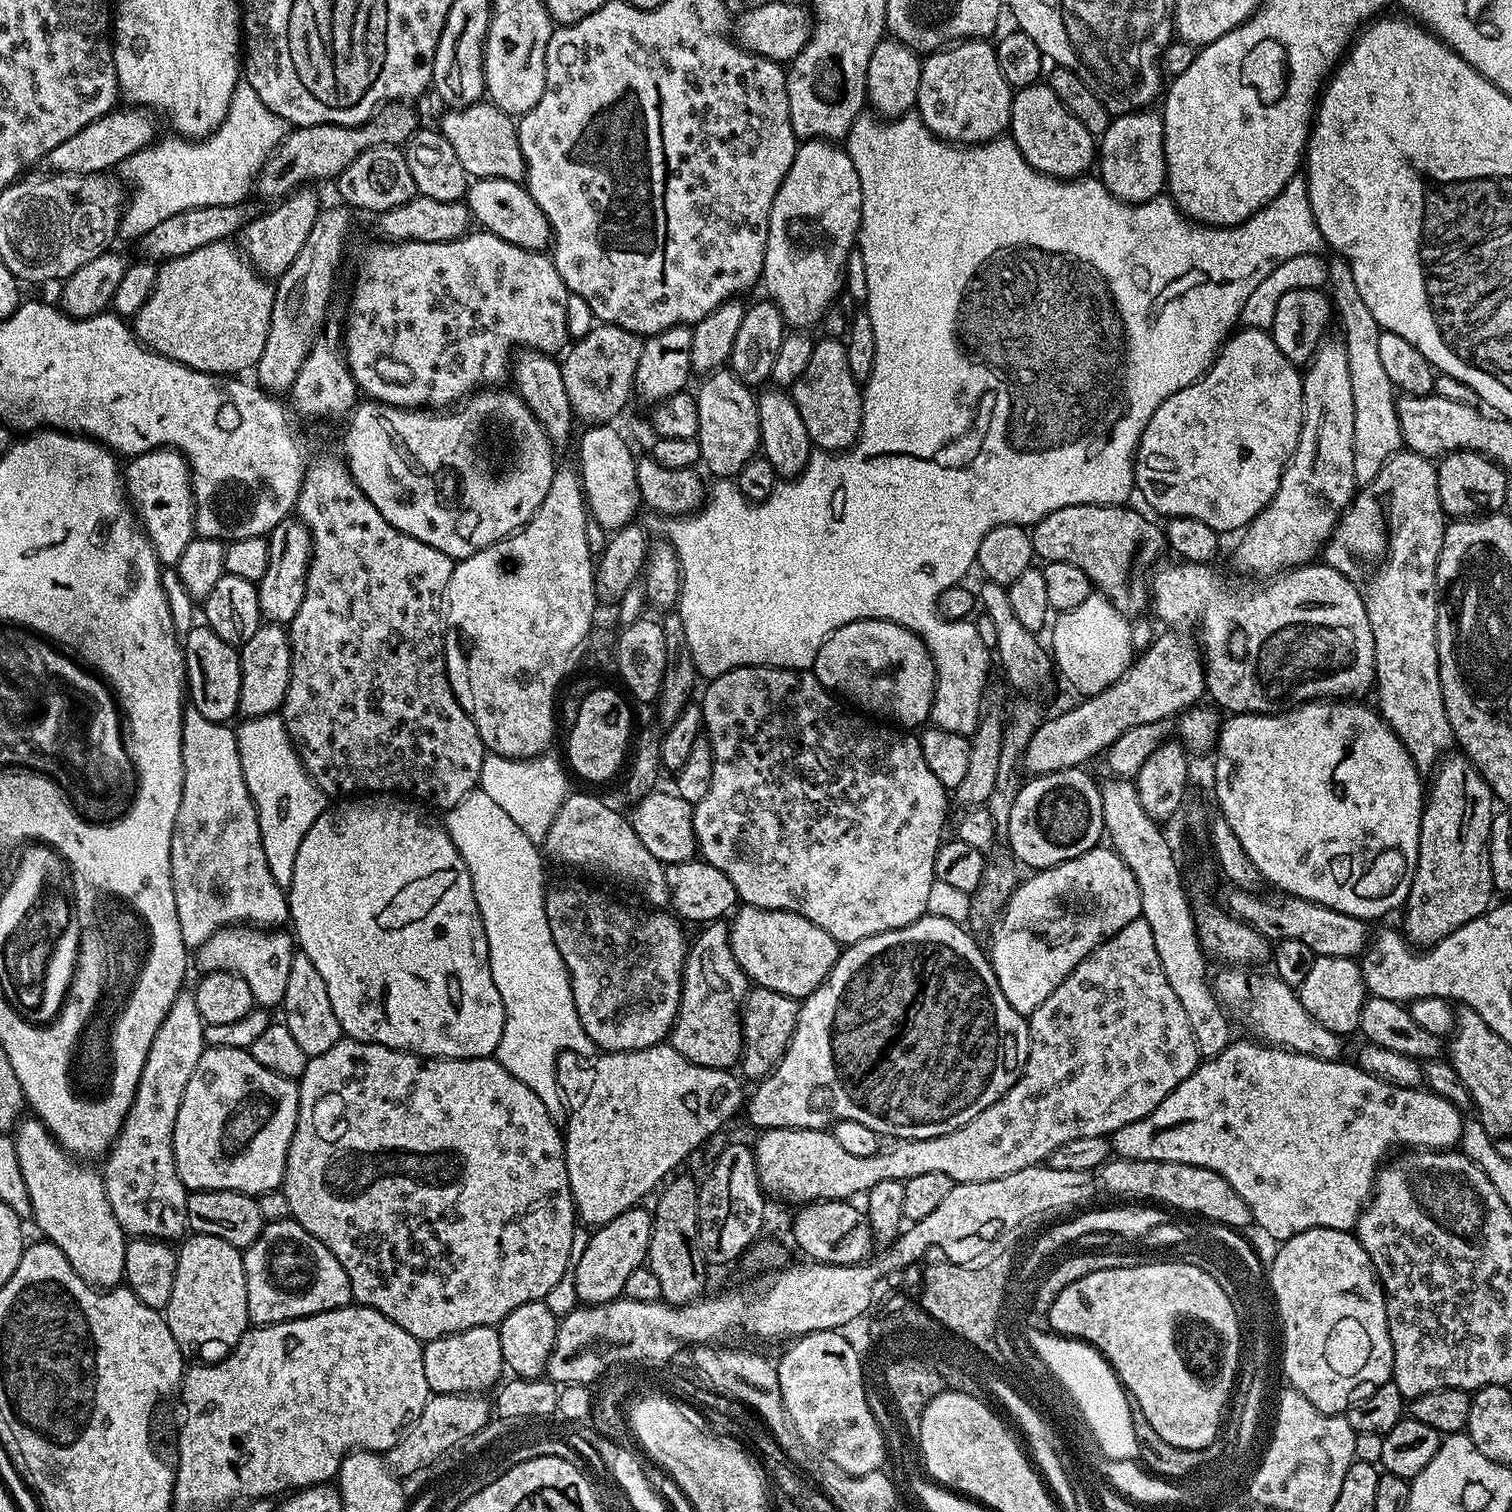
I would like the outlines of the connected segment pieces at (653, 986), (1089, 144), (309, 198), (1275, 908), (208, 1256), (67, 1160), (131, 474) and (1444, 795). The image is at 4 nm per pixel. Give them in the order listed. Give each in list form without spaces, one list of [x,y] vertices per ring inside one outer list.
[[[552,888],[547,889],[544,897],[544,909],[546,910],[546,922],[550,922],[550,934],[554,934],[554,946],[558,946],[558,954],[562,954],[562,962],[566,962],[568,977],[572,983],[574,994],[574,1006],[578,1010],[578,1018],[586,1030],[589,1041],[600,1047],[601,1053],[606,1052],[633,1052],[649,1048],[655,1044],[665,1043],[669,1039],[672,1027],[678,1014],[678,1006],[682,998],[682,982],[684,981],[684,963],[688,958],[690,947],[689,937],[684,937],[685,925],[671,911],[648,910],[643,912],[640,908],[627,908],[592,888]]]
[[[1037,82],[1025,88],[1015,89],[1012,97],[1010,139],[1016,143],[1022,158],[1026,158],[1030,166],[1034,166],[1034,170],[1045,172],[1048,176],[1058,176],[1062,180],[1071,180],[1085,175],[1091,169],[1088,168],[1091,164],[1093,167],[1098,156],[1097,141],[1088,133],[1086,126],[1082,126],[1082,122],[1074,118],[1072,111],[1062,103],[1058,94],[1054,94],[1054,90],[1046,82]]]
[[[312,186],[293,191],[277,204],[280,205],[270,209],[265,216],[257,220],[249,219],[242,228],[242,251],[252,261],[253,268],[265,278],[278,278],[290,266],[290,262],[298,258],[298,250],[302,250],[306,237],[310,235],[310,226],[314,226],[316,215],[322,207],[322,201],[316,197]]]
[[[1232,890],[1226,903],[1228,911],[1235,920],[1249,924],[1254,930],[1263,934],[1269,942],[1295,938],[1310,946],[1317,956],[1326,958],[1359,958],[1364,955],[1370,941],[1369,925],[1350,914],[1342,914],[1338,910],[1330,910],[1330,906],[1322,906],[1318,902],[1310,902],[1306,898],[1281,894],[1279,891],[1269,891],[1269,896],[1260,896],[1259,891],[1242,892]]]
[[[210,1234],[189,1235],[179,1245],[174,1290],[170,1290],[170,1302],[162,1311],[185,1357],[215,1364],[229,1356],[250,1327],[243,1251],[222,1238],[210,1238]]]
[[[21,1119],[14,1129],[14,1139],[18,1166],[22,1168],[22,1182],[26,1182],[26,1194],[32,1207],[31,1223],[34,1222],[40,1227],[40,1232],[44,1235],[41,1237],[47,1243],[58,1246],[58,1250],[66,1254],[70,1266],[74,1266],[74,1270],[87,1284],[101,1290],[117,1287],[124,1278],[128,1240],[122,1226],[118,1226],[118,1218],[114,1218],[114,1210],[110,1210],[110,1198],[106,1198],[103,1175],[97,1169],[95,1172],[94,1169],[87,1168],[84,1165],[87,1163],[81,1162],[71,1152],[67,1152],[52,1137],[52,1133],[41,1120]]]
[[[155,448],[131,457],[122,472],[124,491],[143,527],[148,541],[154,546],[154,554],[161,565],[175,566],[182,558],[186,546],[196,536],[196,496],[192,492],[192,470],[188,467],[188,457],[174,448]]]
[[[1462,754],[1445,757],[1433,778],[1420,819],[1414,881],[1402,914],[1405,939],[1418,948],[1432,947],[1487,912],[1496,892],[1491,855],[1492,819],[1496,813],[1492,788]]]

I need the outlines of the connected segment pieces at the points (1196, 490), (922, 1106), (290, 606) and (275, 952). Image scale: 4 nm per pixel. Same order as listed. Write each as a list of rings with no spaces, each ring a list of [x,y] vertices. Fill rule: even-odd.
[[[1245,328],[1233,331],[1224,345],[1220,347],[1216,354],[1216,359],[1212,362],[1212,367],[1204,373],[1200,379],[1195,380],[1190,386],[1178,390],[1170,398],[1154,410],[1150,422],[1146,422],[1146,430],[1142,430],[1140,441],[1136,447],[1136,458],[1134,461],[1134,488],[1137,493],[1144,495],[1144,500],[1156,512],[1161,512],[1164,518],[1175,516],[1185,516],[1186,518],[1197,519],[1212,527],[1216,533],[1225,532],[1239,533],[1252,523],[1252,519],[1261,512],[1274,498],[1274,494],[1280,485],[1280,479],[1284,473],[1284,468],[1288,464],[1288,459],[1294,454],[1298,446],[1298,438],[1302,430],[1302,372],[1297,365],[1290,363],[1286,354],[1278,350],[1274,338],[1263,328]]]
[[[925,914],[918,917],[914,922],[910,922],[910,926],[899,928],[898,930],[890,930],[882,934],[874,934],[870,938],[862,938],[858,942],[847,945],[841,951],[840,957],[834,962],[834,966],[830,970],[830,974],[823,982],[818,985],[812,992],[807,993],[803,997],[800,1013],[798,1014],[798,1022],[794,1026],[794,1034],[790,1038],[790,1042],[784,1051],[784,1057],[776,1063],[776,1069],[763,1080],[755,1085],[756,1088],[751,1089],[750,1095],[746,1100],[746,1113],[748,1112],[748,1120],[756,1127],[756,1130],[765,1128],[822,1128],[827,1129],[829,1125],[837,1120],[849,1120],[850,1122],[862,1122],[862,1126],[870,1126],[870,1130],[874,1130],[878,1134],[883,1134],[885,1137],[896,1136],[897,1141],[901,1140],[925,1140],[926,1138],[934,1138],[942,1134],[950,1134],[954,1130],[958,1130],[962,1126],[966,1126],[966,1122],[970,1122],[974,1118],[978,1118],[978,1114],[982,1114],[982,1110],[986,1110],[986,1106],[990,1106],[994,1102],[998,1102],[1004,1097],[1008,1091],[1014,1086],[1014,1082],[1020,1077],[1020,1071],[1024,1069],[1024,1063],[1028,1057],[1030,1050],[1030,1034],[1028,1033],[1028,1021],[1020,1015],[1018,1010],[1014,1010],[1014,1006],[1010,1006],[1010,1002],[1006,1002],[1006,994],[1002,994],[1002,986],[998,986],[998,978],[994,974],[992,965],[986,955],[983,947],[979,948],[976,945],[977,937],[969,931],[963,923],[956,923],[947,918],[931,916]]]
[[[299,518],[283,520],[268,536],[270,566],[258,585],[260,615],[265,621],[281,626],[291,625],[298,606],[306,594],[306,574],[312,557],[312,535]]]
[[[229,926],[219,928],[206,942],[202,942],[194,952],[194,964],[200,967],[201,973],[206,972],[236,972],[250,986],[250,994],[253,1001],[261,1009],[272,1010],[272,1007],[283,1005],[286,994],[286,981],[290,974],[290,962],[294,951],[294,940],[287,931],[269,930],[267,928],[257,928],[255,926]]]

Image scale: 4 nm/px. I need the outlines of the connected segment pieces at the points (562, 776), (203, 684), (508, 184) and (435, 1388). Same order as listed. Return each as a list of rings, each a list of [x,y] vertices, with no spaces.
[[[488,754],[482,762],[478,788],[497,806],[502,806],[502,810],[506,810],[506,814],[510,814],[518,826],[522,826],[526,838],[540,846],[543,845],[558,810],[564,805],[564,799],[570,795],[569,773],[561,761],[560,764],[552,754],[532,756],[529,760],[511,760],[505,756]]]
[[[206,626],[187,629],[182,636],[182,647],[186,692],[191,707],[196,708],[202,718],[210,718],[210,722],[228,722],[232,715],[235,717],[240,711],[242,666],[239,651],[233,645],[222,642],[222,638]]]
[[[506,178],[473,179],[469,183],[466,203],[473,221],[476,220],[483,231],[505,240],[508,234],[514,234],[522,247],[531,252],[544,252],[552,244],[552,227],[546,214],[542,214],[538,202],[526,191],[523,183],[507,181]]]
[[[495,1325],[478,1326],[477,1328],[466,1330],[463,1334],[439,1336],[438,1339],[429,1340],[424,1344],[423,1366],[425,1367],[428,1389],[435,1395],[454,1392],[480,1394],[489,1391],[490,1386],[495,1387],[499,1383],[500,1374],[502,1372],[503,1375],[506,1366],[502,1358],[499,1329]]]

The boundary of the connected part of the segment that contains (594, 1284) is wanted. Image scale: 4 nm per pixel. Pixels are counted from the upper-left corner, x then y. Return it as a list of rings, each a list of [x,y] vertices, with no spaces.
[[[637,1206],[628,1208],[622,1214],[618,1214],[618,1218],[599,1225],[593,1231],[596,1233],[589,1238],[588,1245],[581,1252],[579,1249],[574,1260],[576,1296],[581,1305],[605,1304],[624,1296],[626,1278],[630,1278],[634,1270],[645,1267],[653,1223],[653,1213],[649,1209],[647,1212],[644,1206]]]

